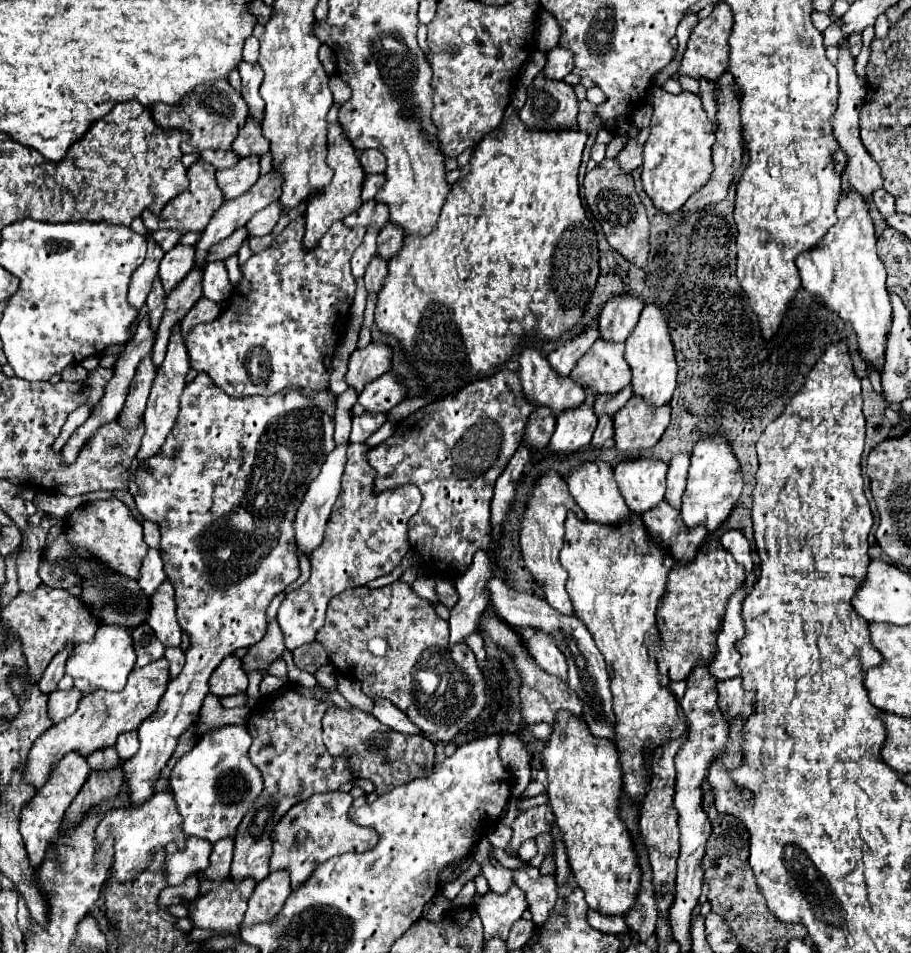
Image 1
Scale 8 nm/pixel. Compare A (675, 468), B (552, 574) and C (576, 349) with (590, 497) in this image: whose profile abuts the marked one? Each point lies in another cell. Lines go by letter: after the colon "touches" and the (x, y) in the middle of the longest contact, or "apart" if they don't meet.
A: apart
B: touches (573, 497)
C: apart

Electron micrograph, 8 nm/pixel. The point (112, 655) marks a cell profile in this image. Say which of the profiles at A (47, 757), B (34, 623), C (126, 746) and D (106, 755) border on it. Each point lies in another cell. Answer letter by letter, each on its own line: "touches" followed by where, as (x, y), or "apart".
A: touches (112, 690)
B: touches (90, 638)
C: apart
D: apart

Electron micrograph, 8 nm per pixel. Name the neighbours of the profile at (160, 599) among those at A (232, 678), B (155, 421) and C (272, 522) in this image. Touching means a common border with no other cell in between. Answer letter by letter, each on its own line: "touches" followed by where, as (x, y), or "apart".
A: apart
B: apart
C: touches (175, 604)

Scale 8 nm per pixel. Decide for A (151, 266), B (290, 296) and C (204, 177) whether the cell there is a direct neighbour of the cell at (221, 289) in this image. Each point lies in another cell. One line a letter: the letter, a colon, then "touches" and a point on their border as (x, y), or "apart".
A: apart
B: touches (229, 295)
C: apart

